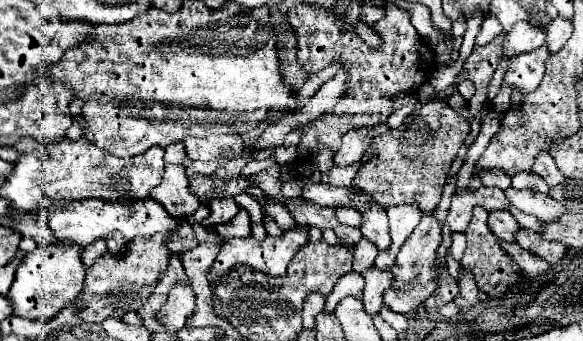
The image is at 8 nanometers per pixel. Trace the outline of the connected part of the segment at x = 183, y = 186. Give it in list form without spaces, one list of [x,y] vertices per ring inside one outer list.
[[[167,164],[163,182],[151,190],[151,198],[163,204],[163,208],[173,216],[189,216],[199,208],[199,198],[191,192],[189,180],[185,176],[185,166]]]

